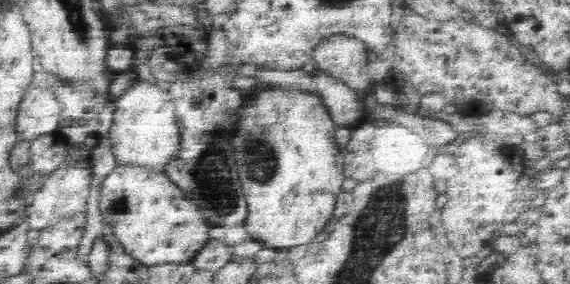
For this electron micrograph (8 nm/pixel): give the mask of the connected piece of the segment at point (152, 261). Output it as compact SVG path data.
M118 165L110 174L101 174L95 211L108 207L114 220L114 233L128 253L147 266L191 263L216 233L166 173L152 173L136 165Z

